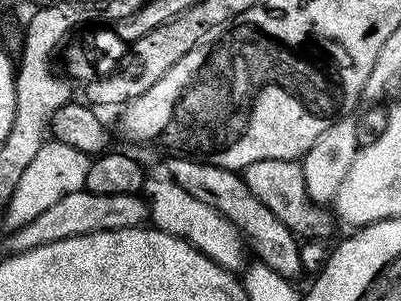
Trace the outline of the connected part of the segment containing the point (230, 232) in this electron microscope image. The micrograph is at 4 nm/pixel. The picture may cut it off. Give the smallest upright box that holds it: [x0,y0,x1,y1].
[143,177,246,272]

